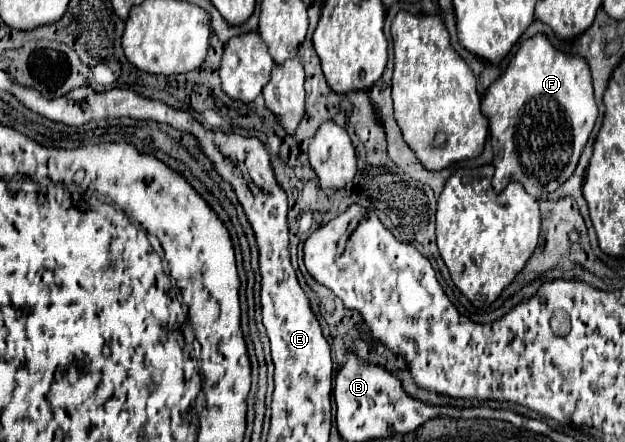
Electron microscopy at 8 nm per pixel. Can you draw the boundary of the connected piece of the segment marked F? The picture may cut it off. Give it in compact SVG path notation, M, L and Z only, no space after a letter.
M538 33L520 45L516 55L510 59L506 71L486 89L482 97L482 113L490 121L490 137L496 167L492 185L496 193L504 191L504 187L510 181L518 181L532 197L544 199L574 173L578 157L598 119L598 107L592 93L588 63L580 55L558 51L556 47L552 47L546 35Z

